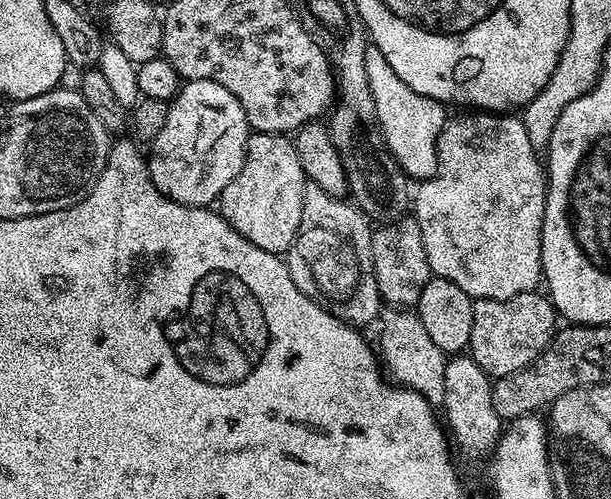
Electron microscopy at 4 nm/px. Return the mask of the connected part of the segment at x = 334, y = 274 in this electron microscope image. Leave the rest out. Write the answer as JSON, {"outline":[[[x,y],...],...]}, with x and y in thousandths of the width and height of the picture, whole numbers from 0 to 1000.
{"outline":[[[502,365],[491,459],[481,489],[466,505],[465,525],[491,587],[574,651],[610,649],[622,629],[622,593],[609,531],[607,469],[607,441],[578,405],[530,387],[524,371]]]}

